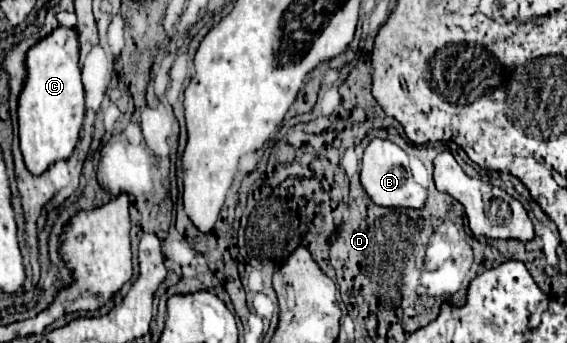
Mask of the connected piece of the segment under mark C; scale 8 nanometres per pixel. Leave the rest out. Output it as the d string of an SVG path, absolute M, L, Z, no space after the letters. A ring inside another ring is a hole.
M58 26L50 36L30 48L26 56L26 82L18 100L20 150L32 174L46 172L54 162L68 160L78 144L84 122L84 86L80 80L80 42L72 28Z

